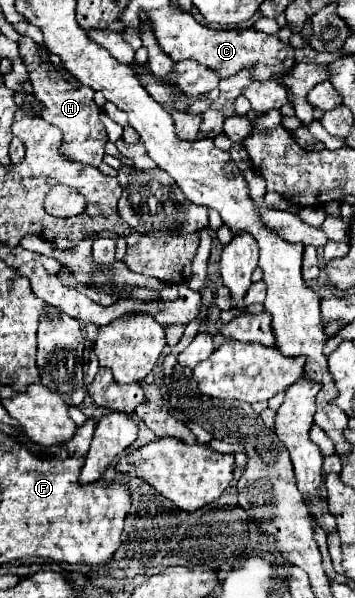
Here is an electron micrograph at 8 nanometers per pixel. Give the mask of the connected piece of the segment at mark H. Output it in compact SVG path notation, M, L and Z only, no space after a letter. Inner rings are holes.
M22 38L20 40L20 54L24 58L24 62L30 68L30 50L26 46L32 46L32 86L34 86L34 96L44 104L44 112L42 118L54 126L58 126L64 132L64 144L62 144L62 152L72 158L72 160L80 160L84 164L90 166L98 166L102 162L104 156L104 144L108 142L106 130L102 126L102 122L98 120L98 108L92 100L94 90L88 86L70 86L60 74L52 72L46 64L42 64L40 56L38 56L38 44L32 38Z

